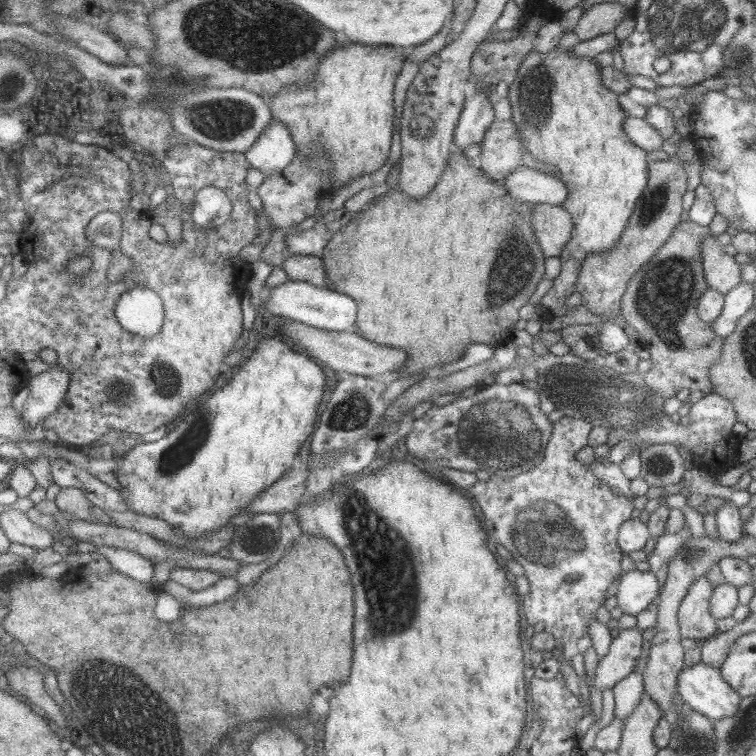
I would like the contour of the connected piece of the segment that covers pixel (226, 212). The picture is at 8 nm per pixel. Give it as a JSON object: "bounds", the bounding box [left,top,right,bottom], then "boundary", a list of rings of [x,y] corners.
{"bounds":[194,187,234,228],"boundary":[[[205,187],[195,198],[194,220],[201,228],[221,226],[234,211],[234,204],[227,192],[217,187]]]}

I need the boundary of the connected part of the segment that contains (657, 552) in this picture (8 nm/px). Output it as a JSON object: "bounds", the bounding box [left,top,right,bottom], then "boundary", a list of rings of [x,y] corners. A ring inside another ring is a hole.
{"bounds":[645,523,689,592],"boundary":[[[684,523],[679,532],[675,534],[661,534],[657,537],[653,550],[648,553],[645,562],[649,564],[651,574],[656,578],[659,592],[664,585],[668,564],[673,555],[681,548],[685,548],[686,540],[689,538],[689,527]]]}

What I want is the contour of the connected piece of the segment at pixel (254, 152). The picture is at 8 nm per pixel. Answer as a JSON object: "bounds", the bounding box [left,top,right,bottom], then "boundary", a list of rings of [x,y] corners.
{"bounds":[246,118,298,174],"boundary":[[[276,118],[259,140],[246,152],[252,168],[265,174],[283,172],[298,156],[289,127]]]}

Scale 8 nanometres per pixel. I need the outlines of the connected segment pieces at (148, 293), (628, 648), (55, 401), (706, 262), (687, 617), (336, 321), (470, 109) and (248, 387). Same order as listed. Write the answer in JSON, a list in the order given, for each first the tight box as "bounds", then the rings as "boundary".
[{"bounds":[115,286,165,338],"boundary":[[[137,286],[121,296],[115,315],[123,329],[133,335],[153,338],[163,331],[165,310],[165,302],[155,290]]]},{"bounds":[591,625,643,690],"boundary":[[[637,625],[619,629],[617,636],[611,639],[608,651],[598,658],[591,682],[595,690],[609,690],[634,671],[635,660],[639,658],[643,646],[641,633]]]},{"bounds":[22,365,72,424],"boundary":[[[57,365],[38,375],[33,375],[27,385],[31,397],[23,407],[22,416],[31,424],[42,422],[65,402],[70,390],[72,372],[63,365]]]},{"bounds":[701,235,740,295],"boundary":[[[705,235],[701,243],[701,265],[708,289],[721,295],[740,284],[740,265],[724,252],[714,235]]]},{"bounds":[677,575,717,642],"boundary":[[[703,575],[686,590],[677,611],[677,622],[683,638],[703,642],[716,634],[717,627],[708,603],[713,589],[714,586]]]},{"bounds":[265,279,357,334],"boundary":[[[290,279],[284,284],[269,289],[269,293],[269,300],[265,303],[266,309],[277,317],[303,322],[315,328],[323,328],[323,330],[347,331],[357,334],[357,329],[355,329],[356,304],[349,296]]]},{"bounds":[452,91,494,151],"boundary":[[[475,91],[471,98],[464,101],[455,130],[453,131],[452,143],[459,151],[473,144],[480,144],[487,125],[494,120],[492,102],[483,92]]]},{"bounds":[111,334,327,539],"boundary":[[[277,334],[275,337],[262,340],[259,347],[253,353],[253,356],[251,356],[247,362],[241,363],[239,368],[241,368],[241,370],[237,372],[237,376],[235,376],[231,382],[228,382],[223,387],[223,390],[215,392],[209,400],[205,398],[203,402],[198,402],[199,406],[197,406],[194,411],[191,411],[191,413],[189,413],[183,421],[179,422],[172,431],[168,432],[167,435],[156,441],[139,442],[136,446],[120,455],[116,464],[111,467],[113,474],[116,475],[118,482],[122,485],[122,495],[126,498],[126,502],[128,502],[128,508],[132,508],[137,514],[155,516],[167,520],[171,526],[175,527],[175,532],[179,533],[179,537],[199,539],[199,537],[211,535],[211,533],[219,531],[220,528],[232,522],[232,518],[248,510],[260,494],[263,494],[268,488],[271,488],[271,486],[278,482],[286,472],[292,469],[292,466],[296,464],[301,446],[303,446],[315,432],[316,426],[318,425],[317,420],[320,420],[320,417],[317,416],[317,406],[321,404],[323,394],[325,394],[325,390],[327,390],[325,372],[323,372],[320,362],[306,353],[295,349],[291,341],[285,339],[283,335]]]}]

